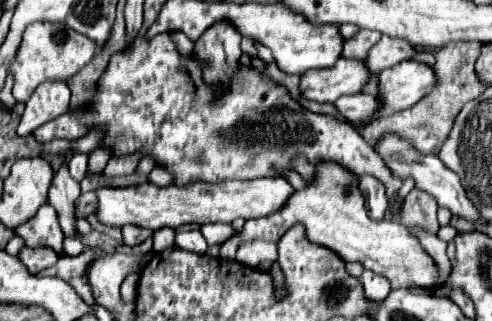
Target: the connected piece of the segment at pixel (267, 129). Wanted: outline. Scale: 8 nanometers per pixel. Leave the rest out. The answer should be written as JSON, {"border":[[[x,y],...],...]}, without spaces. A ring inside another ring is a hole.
{"border":[[[166,32],[154,38],[138,36],[126,48],[114,52],[108,62],[106,72],[98,80],[96,94],[86,108],[68,110],[60,118],[46,122],[34,130],[34,138],[40,144],[52,142],[56,138],[78,140],[84,138],[92,128],[106,126],[98,148],[110,150],[112,158],[122,154],[140,152],[144,158],[154,158],[156,166],[166,168],[176,186],[186,186],[190,182],[226,182],[226,180],[254,180],[254,178],[276,178],[282,176],[280,170],[292,170],[292,160],[296,156],[306,156],[308,164],[318,166],[322,162],[334,162],[352,174],[370,174],[386,186],[388,198],[392,198],[402,182],[386,170],[382,158],[374,154],[374,148],[354,130],[350,122],[338,120],[328,114],[316,114],[306,110],[296,98],[290,96],[284,84],[274,82],[264,70],[252,64],[238,64],[234,76],[228,84],[208,84],[204,80],[204,62],[194,56],[182,56]]]}

